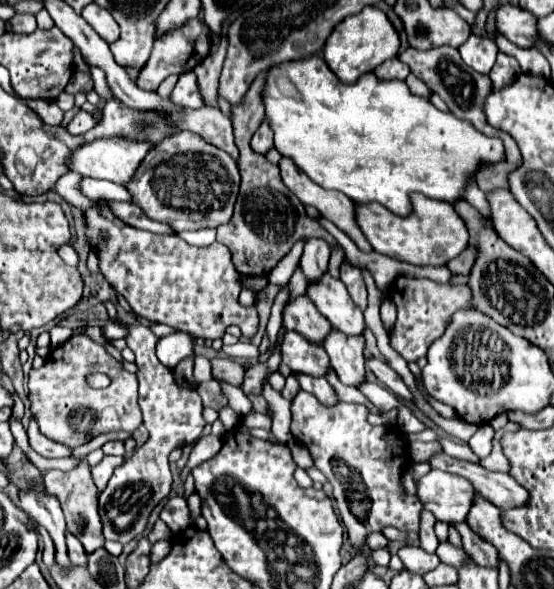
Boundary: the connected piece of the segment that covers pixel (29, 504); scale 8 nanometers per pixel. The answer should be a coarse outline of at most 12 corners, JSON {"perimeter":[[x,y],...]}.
{"perimeter":[[21,491],[21,509],[49,531],[57,563],[71,569],[59,501]]}

